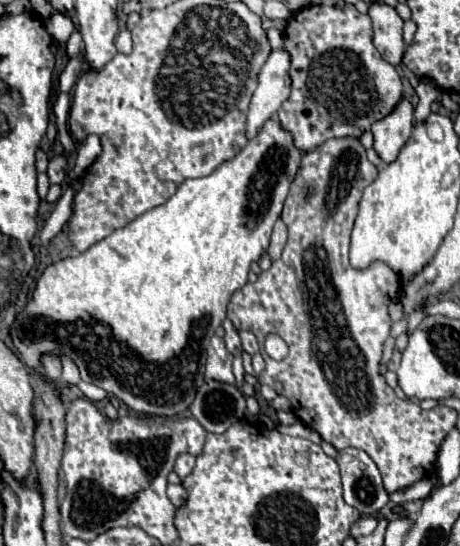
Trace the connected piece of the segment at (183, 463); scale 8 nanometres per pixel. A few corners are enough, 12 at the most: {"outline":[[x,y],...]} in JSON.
{"outline":[[180,455],[174,471],[184,479],[194,469],[192,455]]}

